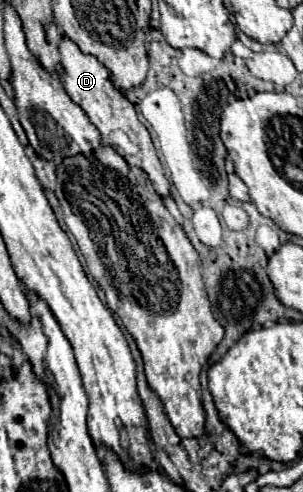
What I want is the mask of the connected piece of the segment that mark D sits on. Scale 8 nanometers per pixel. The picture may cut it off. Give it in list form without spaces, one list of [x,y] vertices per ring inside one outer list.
[[[68,37],[62,39],[58,49],[60,49],[60,63],[62,63],[60,79],[64,83],[64,89],[70,95],[70,99],[76,105],[80,105],[86,111],[88,119],[96,125],[96,129],[102,135],[102,143],[110,145],[118,155],[122,155],[130,167],[138,167],[140,171],[144,171],[148,175],[148,179],[152,181],[156,193],[162,199],[170,197],[170,183],[168,183],[162,163],[156,155],[150,133],[144,127],[144,123],[138,119],[134,105],[124,97],[124,93],[116,91],[106,67],[94,55],[82,53],[78,49],[78,45],[74,45]]]

